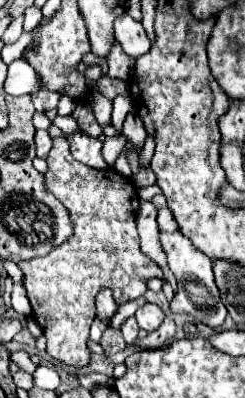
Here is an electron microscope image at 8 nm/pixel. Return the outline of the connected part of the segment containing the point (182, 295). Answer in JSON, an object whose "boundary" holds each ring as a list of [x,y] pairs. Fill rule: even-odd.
{"boundary":[[[159,231],[159,241],[161,241],[161,249],[167,255],[167,263],[171,273],[177,279],[177,295],[171,301],[171,309],[173,313],[185,313],[189,317],[193,317],[195,321],[201,321],[209,327],[221,327],[225,317],[227,317],[227,309],[219,299],[219,289],[213,281],[213,269],[211,269],[211,259],[205,253],[199,253],[199,249],[191,243],[189,237],[185,237],[181,231]]]}

